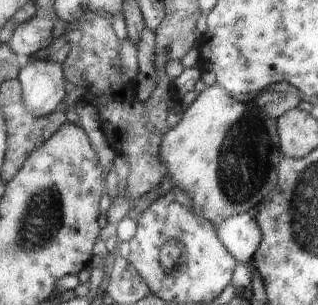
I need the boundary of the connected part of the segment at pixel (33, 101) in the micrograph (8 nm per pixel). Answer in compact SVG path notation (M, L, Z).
M28 57L17 78L27 112L36 117L56 110L68 92L61 63L49 59Z

